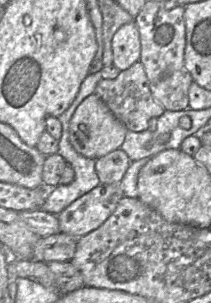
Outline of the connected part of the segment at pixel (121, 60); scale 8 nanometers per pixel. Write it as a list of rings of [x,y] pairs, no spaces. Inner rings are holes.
[[[131,21],[121,26],[112,39],[113,65],[124,71],[140,60],[141,44],[139,31]]]

